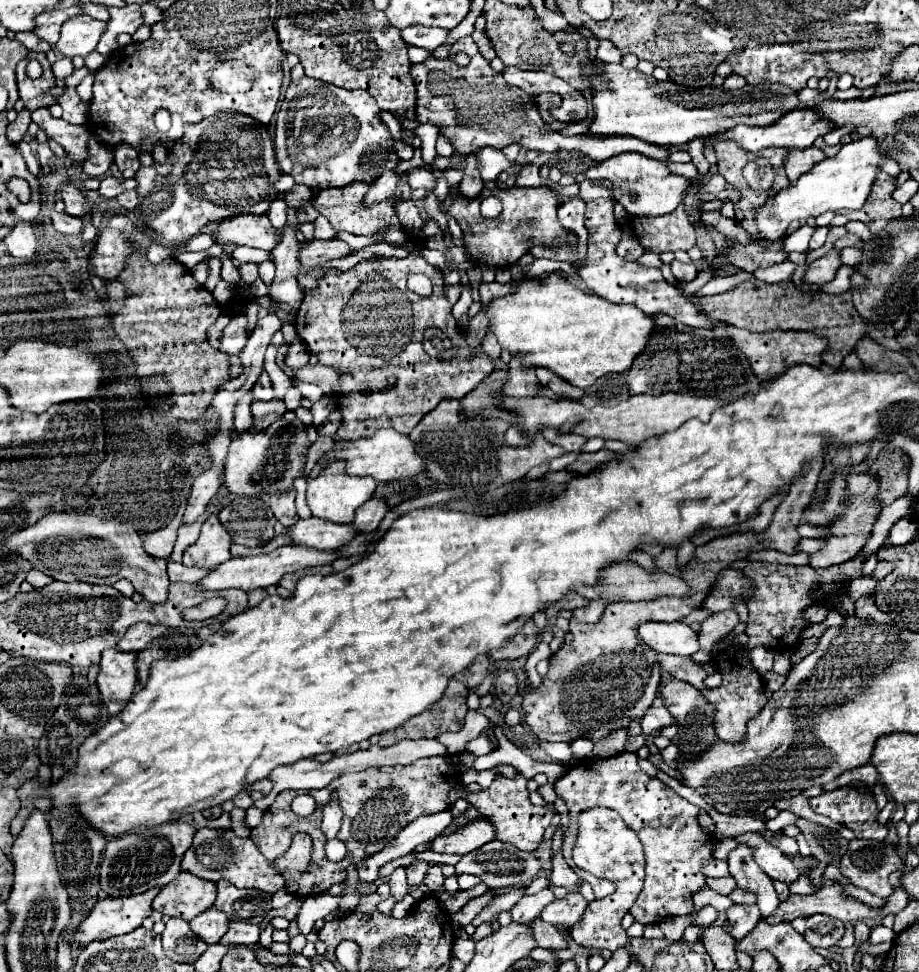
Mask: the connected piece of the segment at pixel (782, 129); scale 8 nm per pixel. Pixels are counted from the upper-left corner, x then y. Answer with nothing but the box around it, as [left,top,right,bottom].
[706,109,832,153]

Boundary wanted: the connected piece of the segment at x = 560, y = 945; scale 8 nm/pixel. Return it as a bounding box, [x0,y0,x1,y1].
[532,919,568,951]

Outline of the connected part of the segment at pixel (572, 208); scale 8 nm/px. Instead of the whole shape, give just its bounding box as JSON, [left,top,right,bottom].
[530,197,588,263]

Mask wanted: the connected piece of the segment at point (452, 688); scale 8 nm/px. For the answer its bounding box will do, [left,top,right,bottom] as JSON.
[380,679,468,743]

